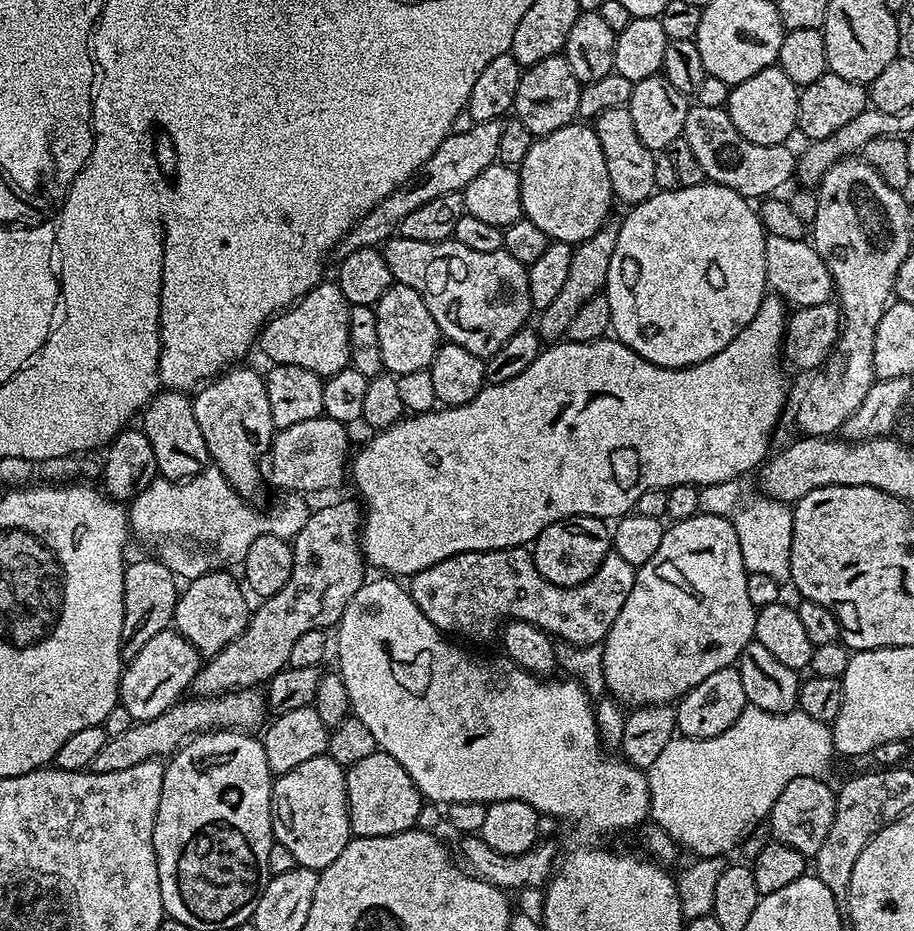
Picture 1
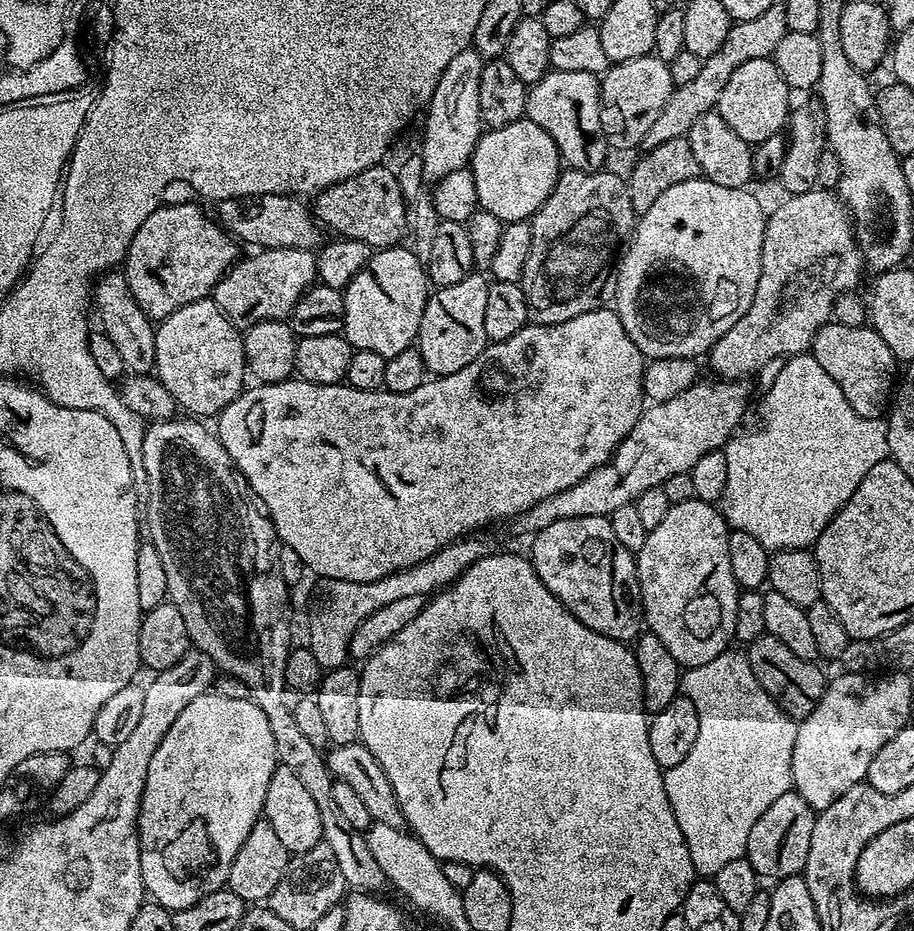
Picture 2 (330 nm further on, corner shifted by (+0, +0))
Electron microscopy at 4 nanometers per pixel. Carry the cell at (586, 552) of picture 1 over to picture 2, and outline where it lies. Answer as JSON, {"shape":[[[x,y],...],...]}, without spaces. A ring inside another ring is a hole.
{"shape":[[[579,516],[550,522],[546,530],[531,537],[530,559],[538,578],[582,622],[606,638],[635,641],[642,631],[644,607],[640,601],[640,583],[636,557],[618,542],[614,526],[607,516]]]}

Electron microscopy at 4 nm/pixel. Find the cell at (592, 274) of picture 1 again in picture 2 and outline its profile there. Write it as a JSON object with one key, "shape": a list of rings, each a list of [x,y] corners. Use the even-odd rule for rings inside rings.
{"shape":[[[774,2],[758,18],[749,20],[737,20],[726,34],[726,42],[714,54],[703,57],[703,64],[695,79],[685,85],[673,87],[670,98],[666,98],[666,106],[662,106],[658,119],[650,125],[646,134],[643,147],[645,149],[654,146],[662,146],[662,142],[671,142],[674,138],[685,138],[688,135],[690,126],[698,122],[702,114],[713,111],[722,98],[722,89],[730,82],[730,77],[738,66],[750,62],[754,58],[769,59],[778,50],[778,42],[782,42],[784,35],[788,33],[786,26],[786,10],[783,3]]]}

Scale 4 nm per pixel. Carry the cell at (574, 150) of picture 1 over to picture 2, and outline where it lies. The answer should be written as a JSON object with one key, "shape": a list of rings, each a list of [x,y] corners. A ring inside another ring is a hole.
{"shape":[[[523,118],[501,129],[487,129],[474,150],[470,167],[481,209],[503,222],[531,221],[542,202],[550,198],[562,171],[562,161],[554,138],[533,120]]]}

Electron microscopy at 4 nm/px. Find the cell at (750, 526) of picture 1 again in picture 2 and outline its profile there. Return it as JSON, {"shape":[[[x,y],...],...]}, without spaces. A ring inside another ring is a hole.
{"shape":[[[811,354],[790,356],[781,364],[784,365],[781,366],[780,373],[773,378],[772,385],[769,386],[768,393],[764,396],[764,421],[753,432],[741,431],[733,435],[722,449],[726,454],[726,490],[722,501],[722,511],[728,527],[732,530],[746,530],[746,534],[751,534],[756,541],[762,542],[762,546],[768,549],[769,553],[791,548],[811,549],[822,534],[822,530],[826,530],[826,526],[834,518],[834,514],[838,514],[838,510],[846,506],[846,502],[850,502],[854,490],[858,490],[858,482],[862,482],[862,478],[866,478],[866,474],[870,474],[870,470],[874,470],[878,462],[889,459],[887,423],[883,419],[871,420],[859,417],[842,394],[837,382],[834,382],[830,375],[822,370],[822,366]]]}

